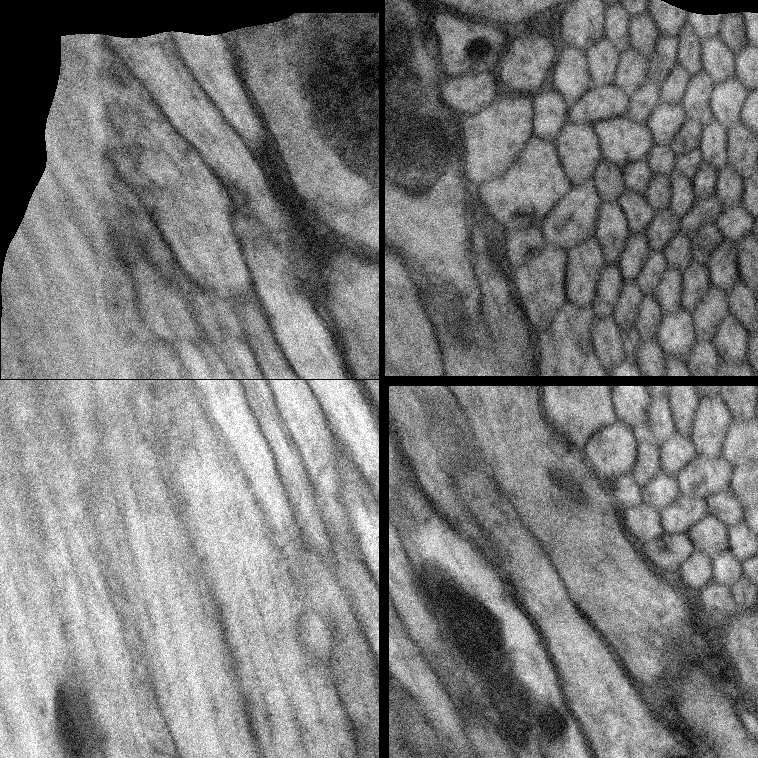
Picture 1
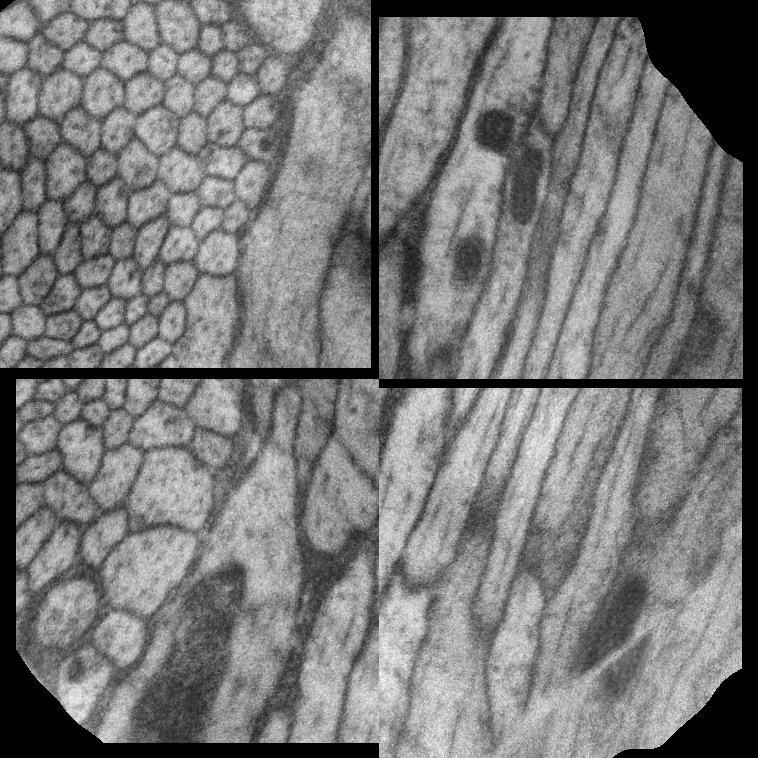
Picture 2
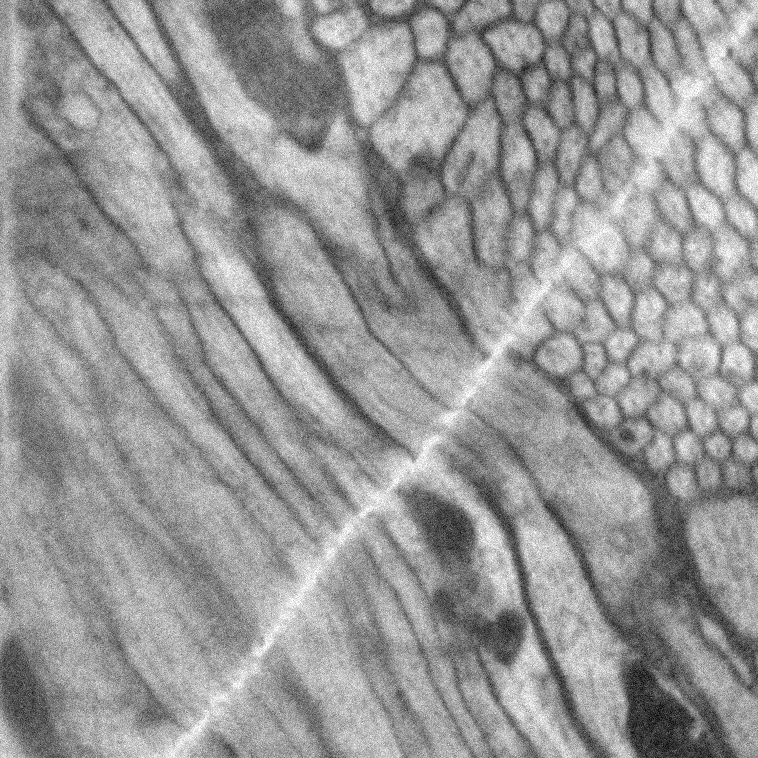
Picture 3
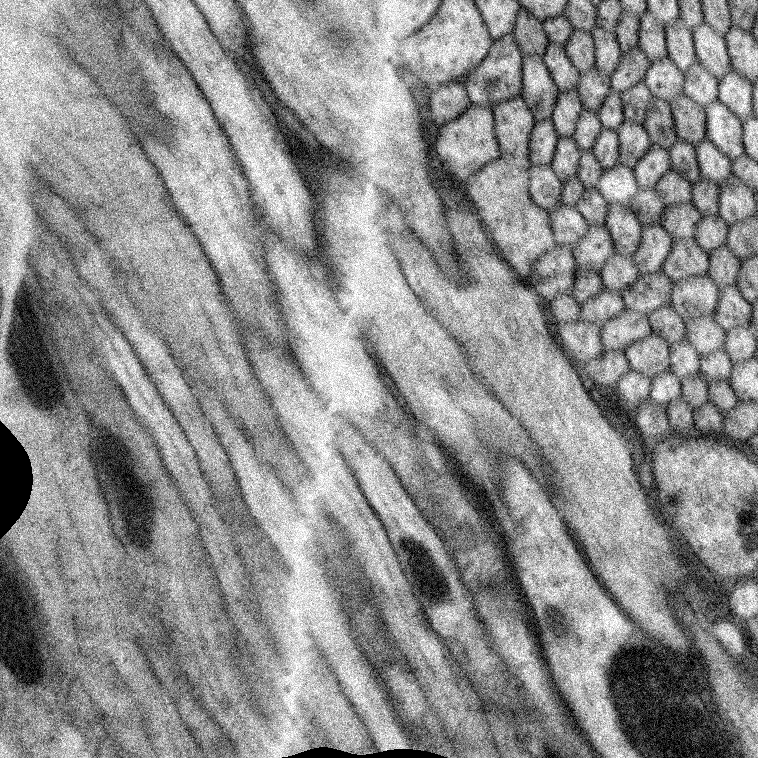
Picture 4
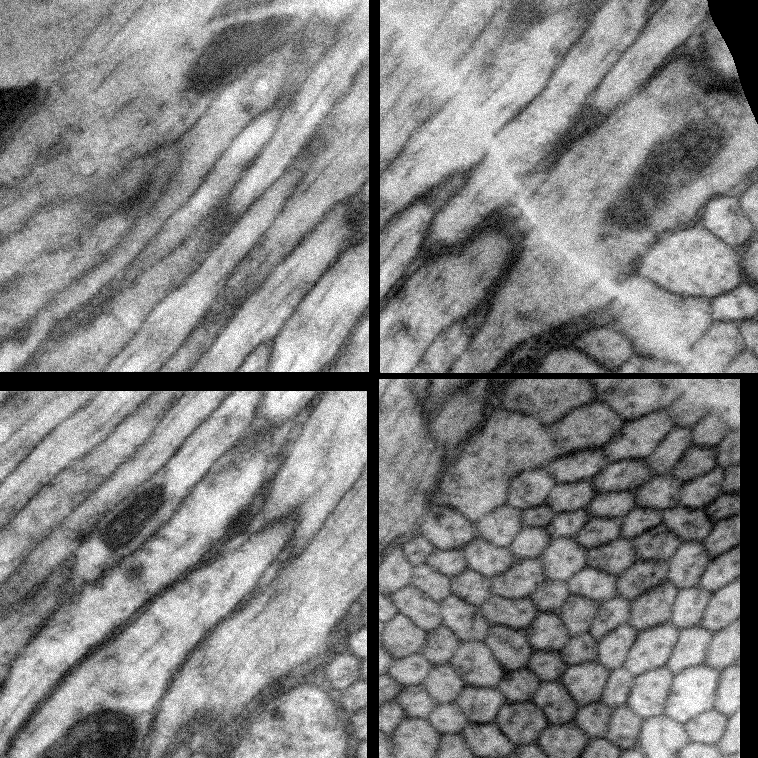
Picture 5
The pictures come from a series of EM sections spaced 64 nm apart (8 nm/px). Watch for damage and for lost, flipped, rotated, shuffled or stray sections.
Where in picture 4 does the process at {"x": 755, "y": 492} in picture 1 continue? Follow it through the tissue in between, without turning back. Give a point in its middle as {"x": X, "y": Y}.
{"x": 696, "y": 296}

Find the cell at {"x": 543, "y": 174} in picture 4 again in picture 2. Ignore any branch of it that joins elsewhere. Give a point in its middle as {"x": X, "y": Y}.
{"x": 170, "y": 322}

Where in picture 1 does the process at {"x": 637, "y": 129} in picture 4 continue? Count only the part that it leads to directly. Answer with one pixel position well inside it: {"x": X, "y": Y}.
{"x": 698, "y": 285}

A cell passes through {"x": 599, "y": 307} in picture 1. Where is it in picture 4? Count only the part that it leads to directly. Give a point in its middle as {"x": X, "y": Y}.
{"x": 543, "y": 144}

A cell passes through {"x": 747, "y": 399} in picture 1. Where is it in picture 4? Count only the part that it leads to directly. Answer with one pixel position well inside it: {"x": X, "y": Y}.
{"x": 681, "y": 221}

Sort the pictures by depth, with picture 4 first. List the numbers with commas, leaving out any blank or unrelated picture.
4, 5, 2, 3, 1

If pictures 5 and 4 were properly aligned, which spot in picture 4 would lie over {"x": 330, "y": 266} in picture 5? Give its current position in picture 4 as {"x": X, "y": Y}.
{"x": 278, "y": 324}

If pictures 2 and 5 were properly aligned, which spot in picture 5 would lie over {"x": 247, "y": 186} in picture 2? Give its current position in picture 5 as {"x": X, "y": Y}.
{"x": 393, "y": 574}

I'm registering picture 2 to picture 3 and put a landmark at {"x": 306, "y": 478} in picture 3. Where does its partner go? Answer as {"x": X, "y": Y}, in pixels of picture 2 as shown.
{"x": 486, "y": 439}

